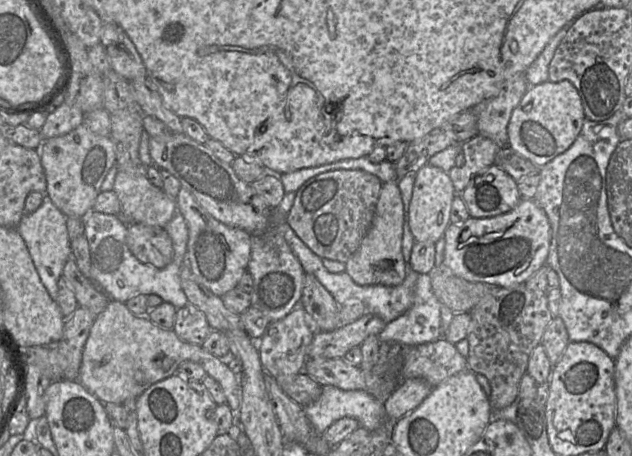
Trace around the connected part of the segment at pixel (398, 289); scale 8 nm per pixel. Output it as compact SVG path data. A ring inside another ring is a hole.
M286 221L282 224L282 229L286 242L300 261L305 273L314 275L339 306L349 304L352 300L360 300L366 306L367 313L377 315L386 323L378 335L380 343L410 348L443 338L441 302L432 290L428 273L418 274L408 268L403 283L398 286L358 285L346 271L330 273L324 267L322 259L302 242Z

